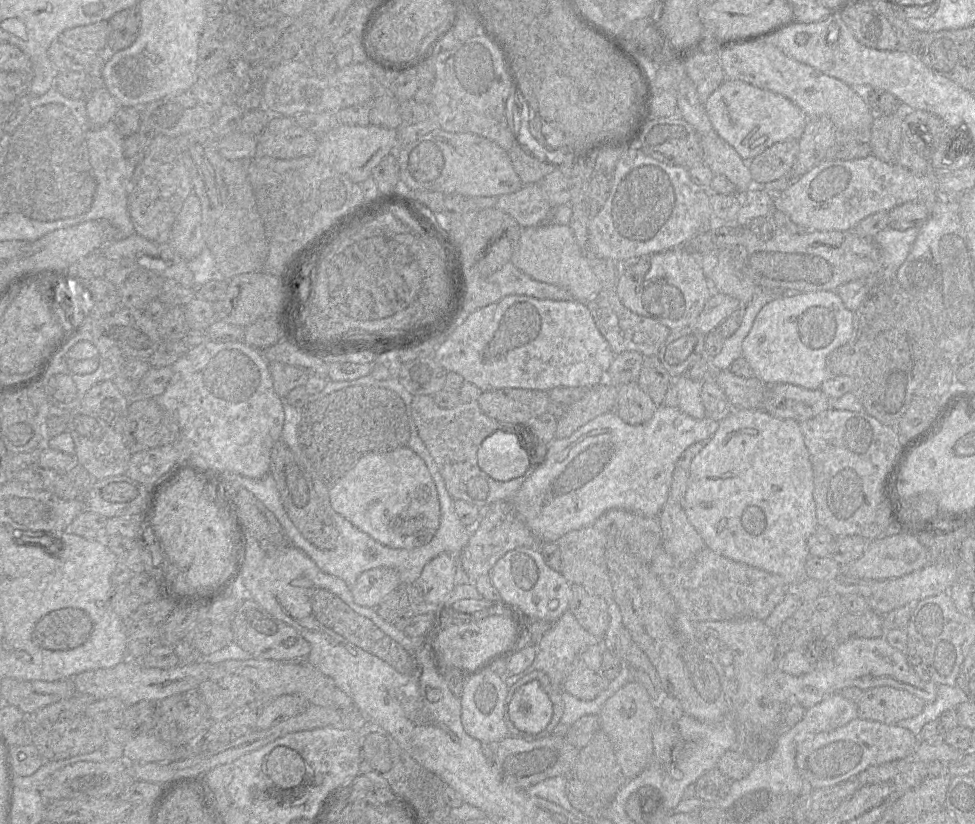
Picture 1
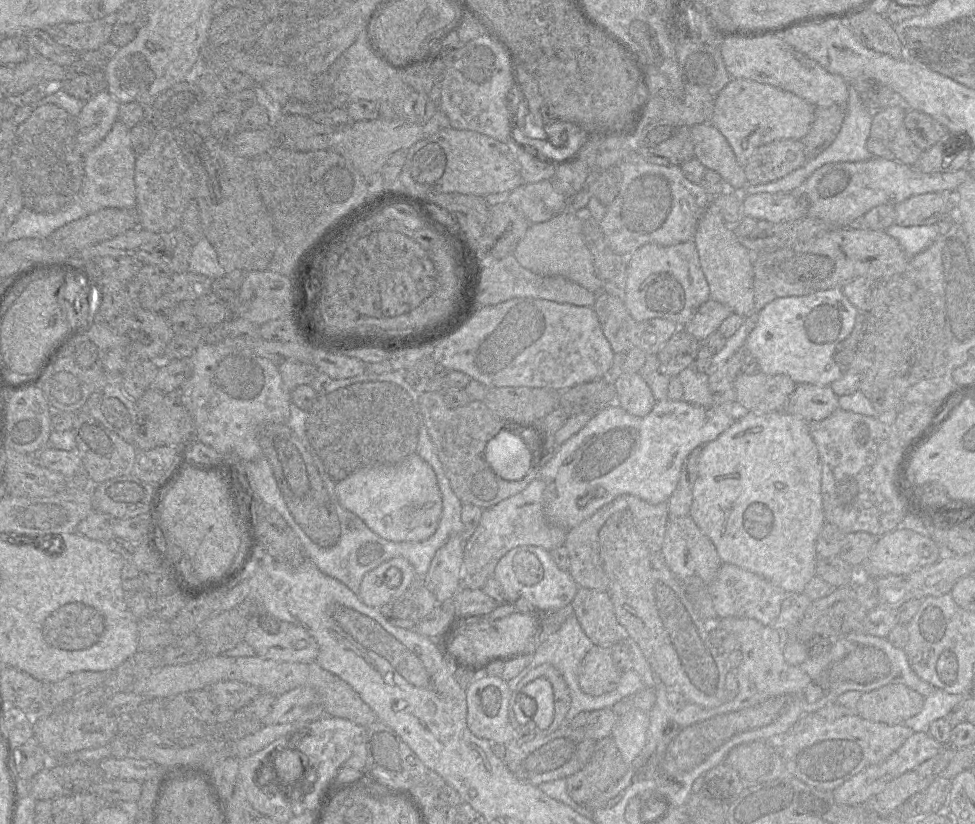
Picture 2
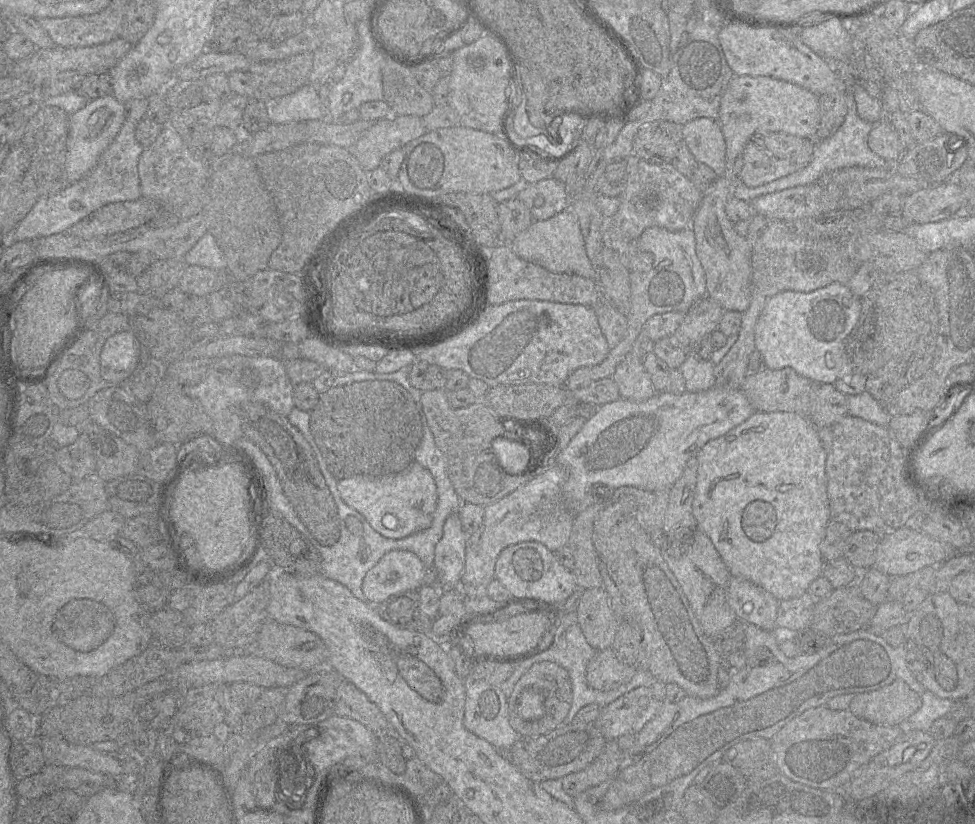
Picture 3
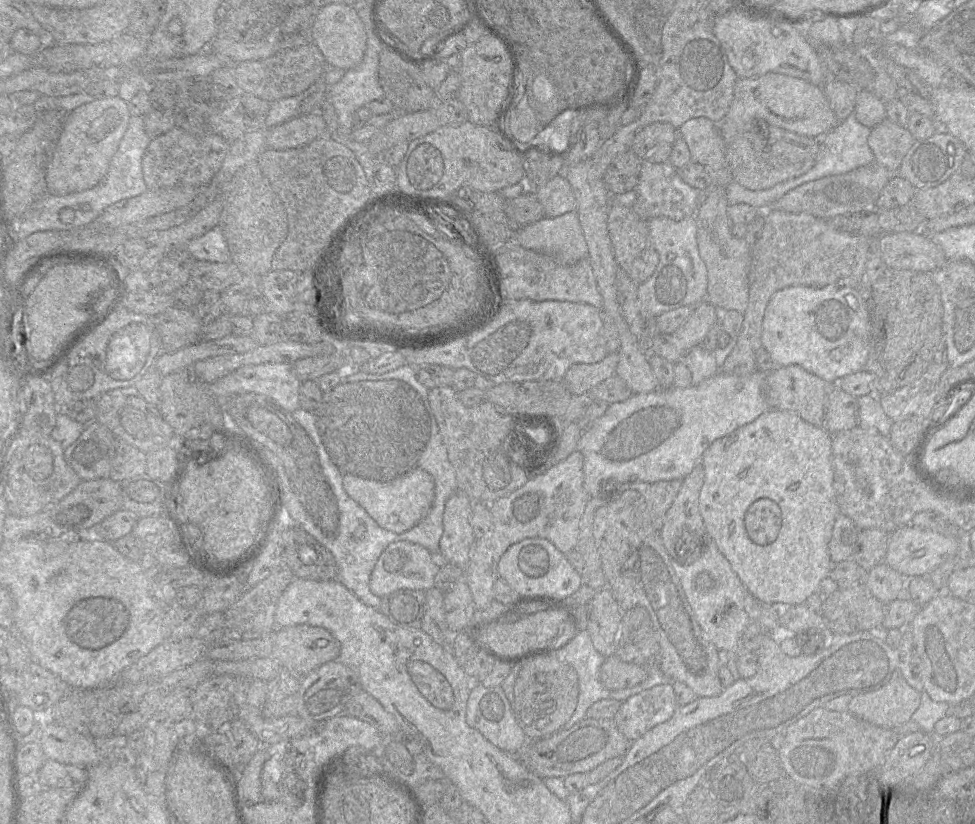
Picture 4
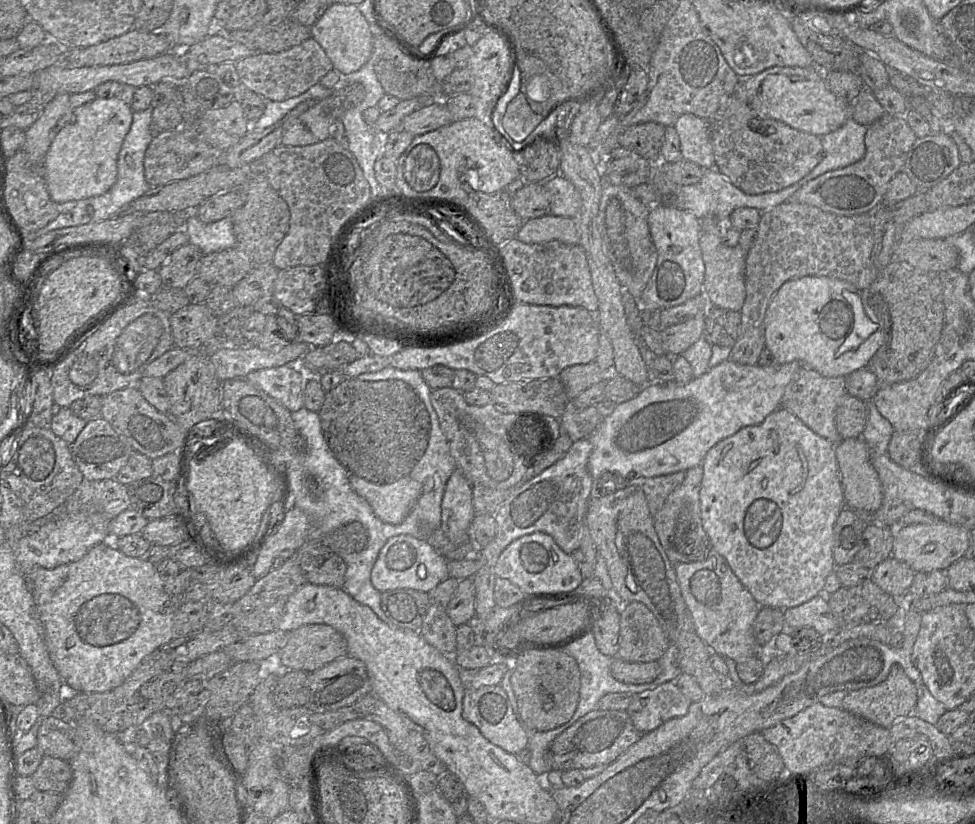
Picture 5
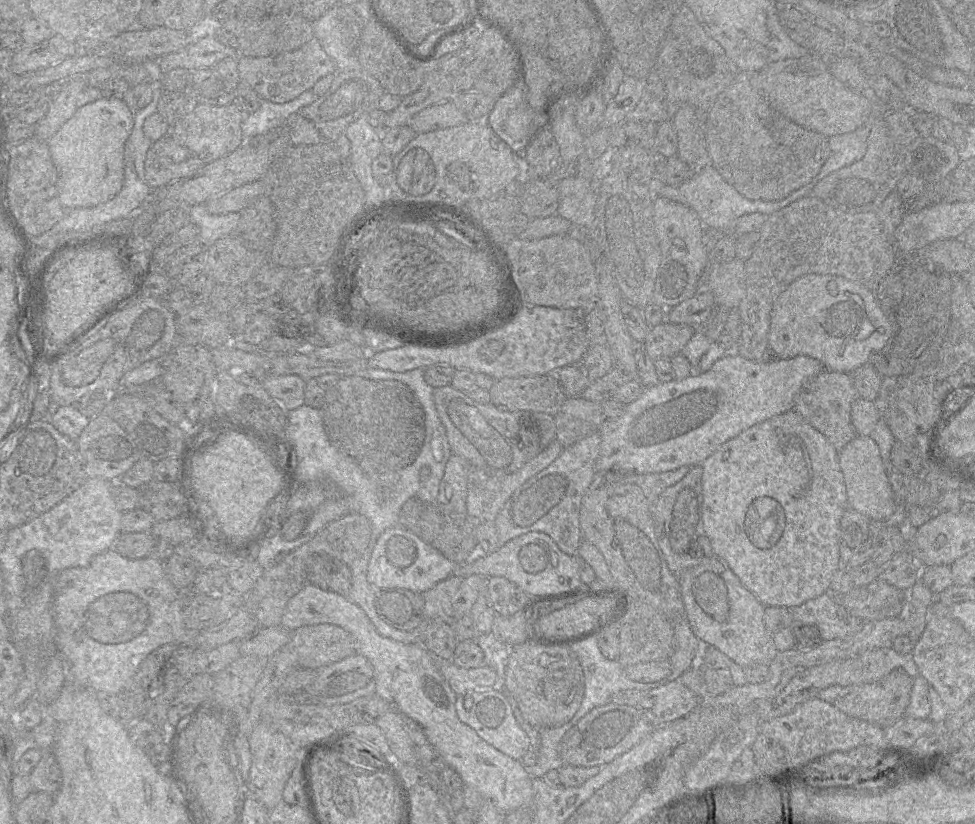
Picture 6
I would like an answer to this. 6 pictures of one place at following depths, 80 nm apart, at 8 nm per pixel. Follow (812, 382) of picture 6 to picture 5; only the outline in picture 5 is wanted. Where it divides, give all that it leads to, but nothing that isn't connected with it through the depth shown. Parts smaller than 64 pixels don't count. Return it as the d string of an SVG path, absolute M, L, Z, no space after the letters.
M802 366L798 375L786 386L781 407L795 414L818 435L837 445L842 437L836 428L836 411L846 395L845 377L825 377L808 366Z

